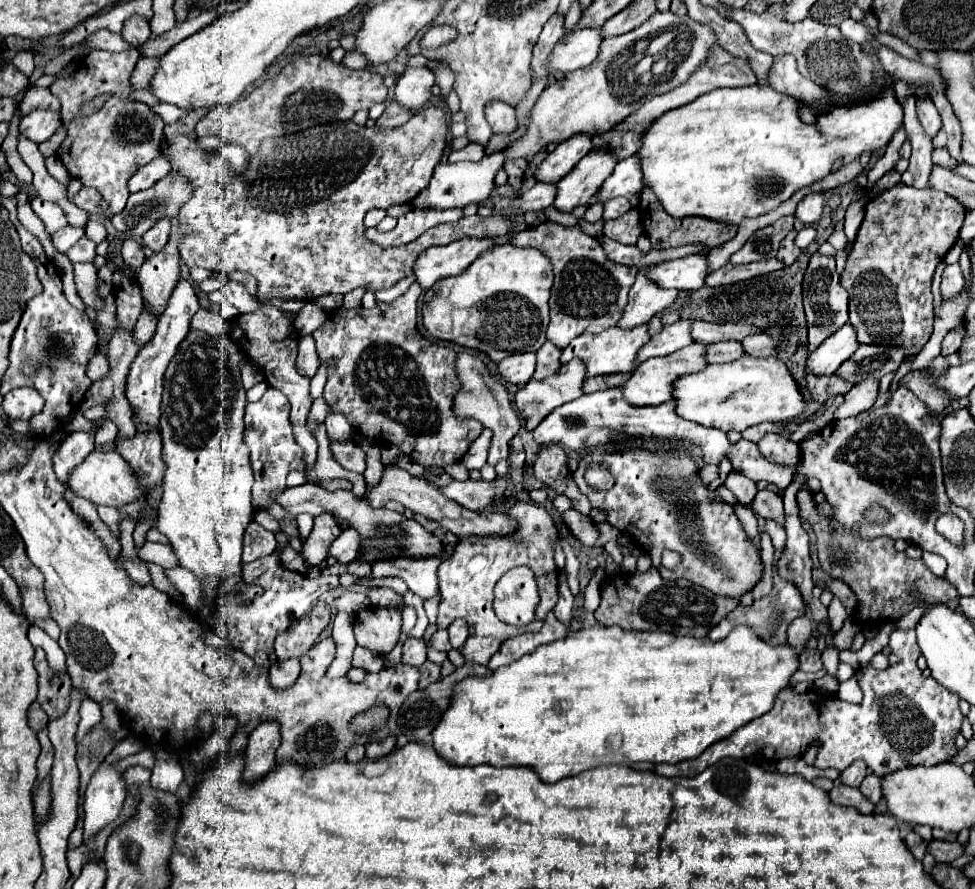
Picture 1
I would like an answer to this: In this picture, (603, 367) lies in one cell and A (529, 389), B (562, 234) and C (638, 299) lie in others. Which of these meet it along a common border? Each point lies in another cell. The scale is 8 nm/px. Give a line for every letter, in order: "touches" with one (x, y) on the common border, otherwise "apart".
A: touches (578, 359)
B: touches (589, 332)
C: touches (632, 326)

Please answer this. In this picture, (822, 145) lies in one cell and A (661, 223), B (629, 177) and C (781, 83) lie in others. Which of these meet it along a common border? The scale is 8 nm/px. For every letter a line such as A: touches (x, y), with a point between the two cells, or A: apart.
A: touches (689, 215)
B: touches (641, 169)
C: touches (799, 104)

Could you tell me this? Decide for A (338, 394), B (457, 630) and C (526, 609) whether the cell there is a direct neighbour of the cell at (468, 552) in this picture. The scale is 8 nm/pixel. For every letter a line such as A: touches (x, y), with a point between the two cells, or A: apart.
A: apart
B: touches (468, 629)
C: touches (536, 606)

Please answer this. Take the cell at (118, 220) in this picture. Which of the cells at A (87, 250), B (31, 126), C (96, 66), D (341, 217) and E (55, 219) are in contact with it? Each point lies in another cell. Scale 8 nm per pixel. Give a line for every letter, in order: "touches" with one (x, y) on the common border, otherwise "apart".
A: apart
B: apart
C: touches (123, 207)
D: touches (189, 197)
E: apart

